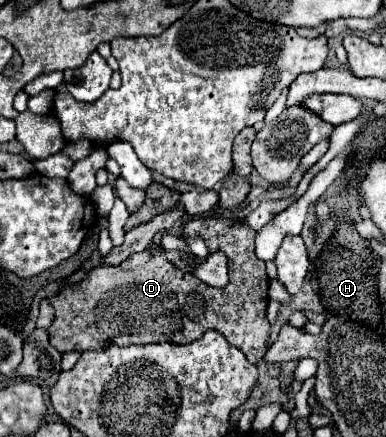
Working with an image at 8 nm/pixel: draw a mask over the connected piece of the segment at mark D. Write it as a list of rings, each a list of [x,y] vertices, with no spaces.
[[[211,216],[205,220],[193,220],[185,224],[183,228],[183,238],[191,236],[203,236],[209,244],[211,252],[223,250],[229,258],[229,284],[221,290],[207,286],[201,282],[197,276],[187,274],[179,270],[175,264],[165,260],[165,254],[161,246],[153,246],[153,258],[139,268],[133,270],[123,270],[121,266],[111,266],[103,264],[87,274],[87,278],[79,284],[65,284],[59,288],[55,296],[49,298],[49,304],[55,308],[55,320],[47,328],[51,344],[63,354],[63,352],[85,352],[85,350],[97,350],[105,348],[109,344],[117,346],[129,346],[129,344],[149,344],[149,342],[171,342],[171,344],[181,344],[181,342],[193,342],[201,338],[203,332],[207,330],[219,330],[225,340],[231,346],[237,346],[239,350],[245,352],[247,360],[251,364],[257,364],[265,352],[267,352],[267,338],[271,332],[271,326],[265,318],[267,310],[267,288],[269,288],[269,278],[265,274],[265,262],[255,256],[255,230],[249,226],[241,226],[237,220],[229,216]]]

